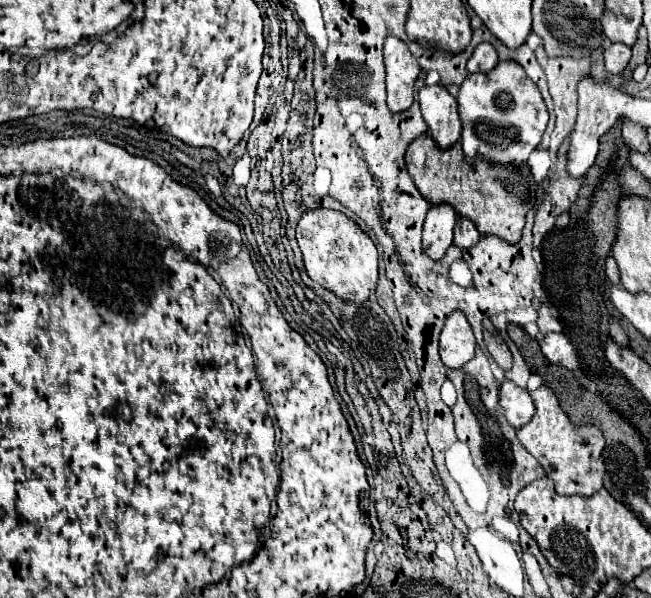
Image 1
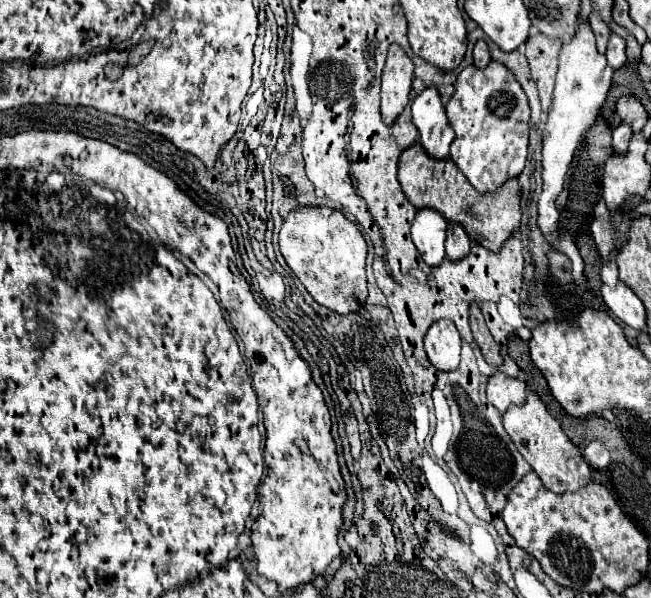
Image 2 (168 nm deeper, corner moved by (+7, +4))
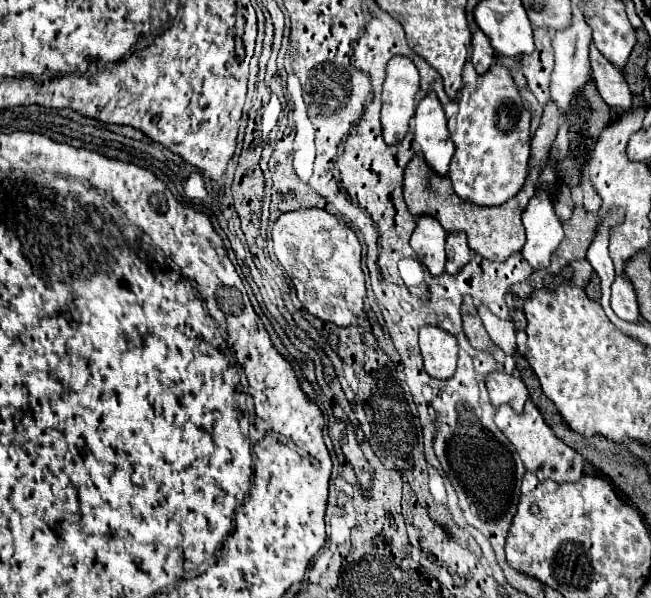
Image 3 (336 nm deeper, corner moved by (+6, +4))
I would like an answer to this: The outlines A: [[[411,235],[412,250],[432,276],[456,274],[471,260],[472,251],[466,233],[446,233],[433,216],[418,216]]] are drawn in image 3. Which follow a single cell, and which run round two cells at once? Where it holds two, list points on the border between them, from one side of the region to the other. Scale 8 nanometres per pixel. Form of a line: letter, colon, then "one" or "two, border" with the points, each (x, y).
A: two, border (448, 233), (444, 243), (445, 272)

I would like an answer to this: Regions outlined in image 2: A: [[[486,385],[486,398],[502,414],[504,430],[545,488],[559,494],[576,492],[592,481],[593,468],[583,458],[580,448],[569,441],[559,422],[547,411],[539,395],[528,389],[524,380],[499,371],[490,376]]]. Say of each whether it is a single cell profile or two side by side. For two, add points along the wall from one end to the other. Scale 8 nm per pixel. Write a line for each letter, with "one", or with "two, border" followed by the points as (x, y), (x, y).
A: two, border (528, 389), (525, 392), (523, 402), (512, 405), (502, 415)

